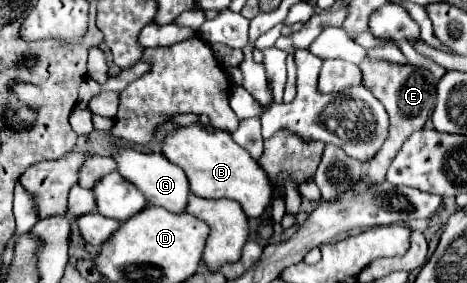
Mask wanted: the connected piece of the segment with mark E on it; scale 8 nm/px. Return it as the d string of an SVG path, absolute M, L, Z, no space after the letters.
M366 56L360 62L360 70L362 70L364 86L372 90L372 94L384 104L384 108L390 116L390 136L384 142L382 150L368 162L368 170L366 170L366 178L368 178L366 184L378 184L384 180L388 166L396 158L396 154L402 148L402 144L406 142L406 138L410 134L414 134L414 130L424 128L424 124L434 108L436 80L426 68L418 68L414 64L394 64L394 62L370 58L370 56Z

